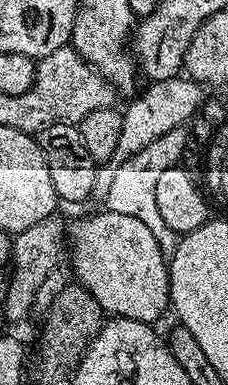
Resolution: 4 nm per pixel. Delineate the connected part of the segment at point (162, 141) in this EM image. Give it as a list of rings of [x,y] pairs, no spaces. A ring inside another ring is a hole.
[[[187,129],[171,130],[166,136],[154,140],[152,144],[146,144],[140,152],[130,156],[118,173],[114,175],[114,181],[110,183],[110,196],[106,203],[107,209],[114,212],[122,212],[122,216],[134,216],[154,232],[154,240],[158,240],[160,250],[165,256],[170,256],[176,250],[178,235],[168,227],[166,220],[158,213],[158,200],[154,200],[154,188],[158,188],[158,180],[166,168],[177,165],[181,161],[184,149],[188,146]]]

